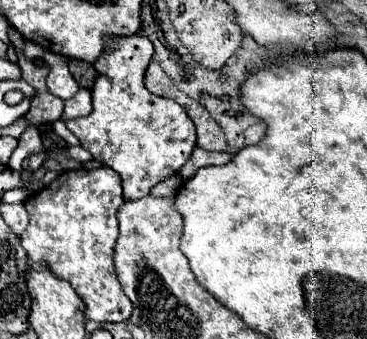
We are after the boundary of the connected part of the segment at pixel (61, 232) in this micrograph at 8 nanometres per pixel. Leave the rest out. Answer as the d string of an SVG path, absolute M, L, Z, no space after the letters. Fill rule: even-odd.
M110 167L100 169L74 169L74 171L62 171L52 187L44 187L42 191L30 195L26 199L26 211L30 213L30 225L22 233L22 247L28 253L28 259L32 263L44 265L48 263L50 269L56 273L56 277L66 279L74 291L84 299L86 303L86 319L92 321L126 321L132 315L132 301L124 295L116 271L114 271L114 243L118 237L118 219L116 211L124 203L122 197L122 181L120 175Z

